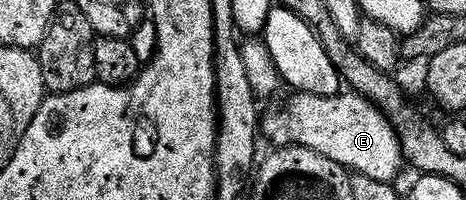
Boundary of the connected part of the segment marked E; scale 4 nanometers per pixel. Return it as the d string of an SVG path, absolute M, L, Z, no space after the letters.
M304 91L291 93L284 107L279 107L271 115L271 120L266 120L265 131L275 142L276 148L308 147L313 149L313 153L321 153L329 157L329 161L337 161L337 165L347 168L355 175L373 177L373 181L394 184L395 178L402 173L405 168L405 158L403 156L403 145L399 142L399 133L396 131L390 119L383 112L382 107L378 107L373 101L364 95L354 93L340 93L338 95L310 95Z

